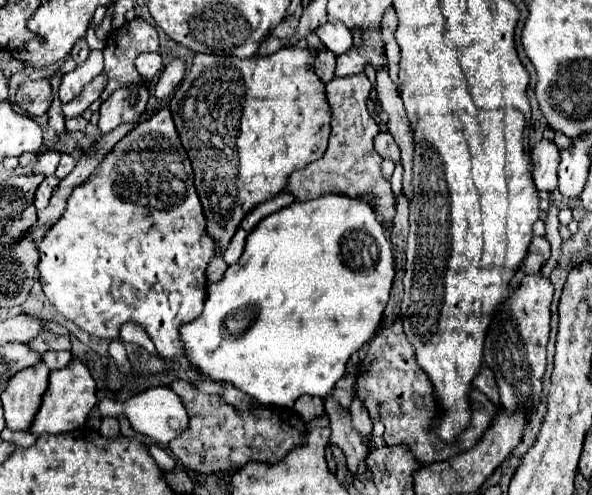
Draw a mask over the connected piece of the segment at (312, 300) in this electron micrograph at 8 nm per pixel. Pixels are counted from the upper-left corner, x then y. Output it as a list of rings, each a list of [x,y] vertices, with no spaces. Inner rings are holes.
[[[324,195],[320,199],[310,199],[310,201],[294,201],[292,205],[264,217],[248,235],[246,247],[238,263],[230,265],[224,273],[224,277],[218,283],[208,283],[206,289],[206,305],[200,317],[196,317],[192,323],[186,323],[180,327],[180,341],[184,345],[184,357],[186,361],[196,367],[204,377],[212,381],[222,381],[230,383],[242,393],[254,397],[260,405],[264,407],[292,407],[294,401],[302,395],[312,395],[312,397],[326,397],[338,379],[344,377],[344,367],[354,351],[358,351],[364,343],[372,339],[376,329],[380,327],[384,307],[388,303],[390,287],[394,279],[394,255],[392,255],[392,245],[384,235],[384,227],[378,223],[372,207],[368,207],[366,201],[360,199],[350,199],[342,195]],[[226,319],[240,319],[246,323],[246,329],[242,333],[230,333],[226,329]]]

